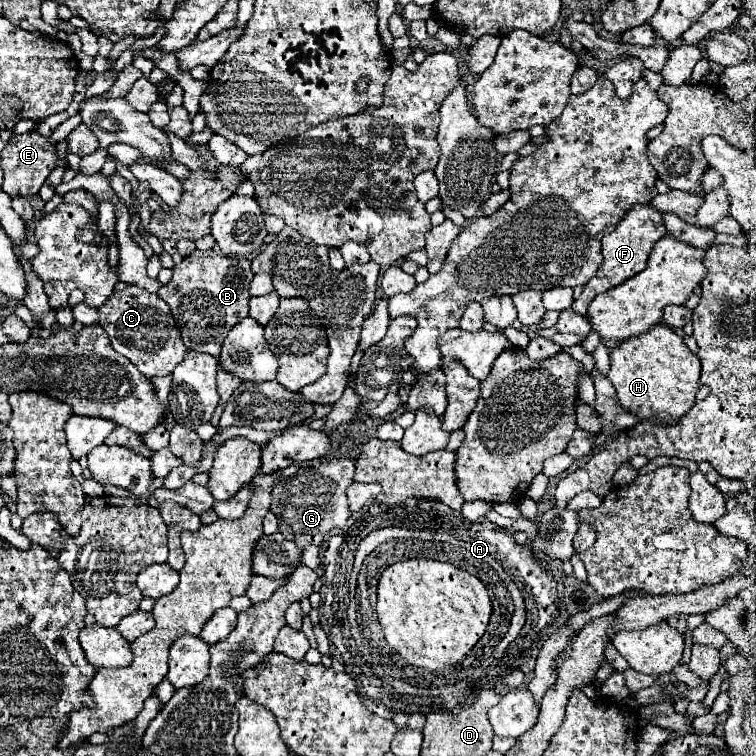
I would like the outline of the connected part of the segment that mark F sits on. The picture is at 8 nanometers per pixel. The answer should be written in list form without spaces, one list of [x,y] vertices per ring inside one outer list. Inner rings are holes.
[[[634,205],[634,209],[630,209],[626,213],[624,221],[620,221],[620,225],[610,235],[602,237],[604,261],[602,261],[596,277],[590,279],[584,285],[582,295],[571,304],[572,310],[578,314],[586,315],[588,303],[596,295],[606,293],[608,289],[612,289],[612,287],[624,283],[626,279],[634,277],[636,273],[640,273],[646,267],[646,261],[648,261],[648,255],[650,255],[654,243],[664,235],[666,235],[666,229],[664,229],[664,223],[662,223],[662,213],[652,209],[650,205]],[[582,305],[586,305],[586,307],[582,307]]]

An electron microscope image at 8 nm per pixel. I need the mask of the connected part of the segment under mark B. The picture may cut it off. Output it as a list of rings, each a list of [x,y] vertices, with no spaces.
[[[214,249],[194,251],[174,265],[174,277],[168,285],[162,285],[158,295],[164,299],[176,319],[176,327],[188,349],[220,357],[220,345],[228,335],[228,329],[240,319],[248,317],[250,283],[254,273],[250,271],[250,261],[244,257],[220,255]]]

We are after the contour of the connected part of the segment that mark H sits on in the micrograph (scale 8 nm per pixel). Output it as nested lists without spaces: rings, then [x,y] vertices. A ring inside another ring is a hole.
[[[658,323],[648,333],[630,337],[610,351],[608,379],[618,393],[620,405],[640,421],[652,419],[656,425],[674,425],[696,403],[700,361],[672,327]]]

